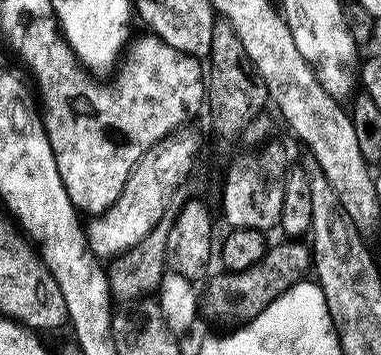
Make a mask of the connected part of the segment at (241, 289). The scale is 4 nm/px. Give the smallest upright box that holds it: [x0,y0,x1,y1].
[208,237,313,321]

